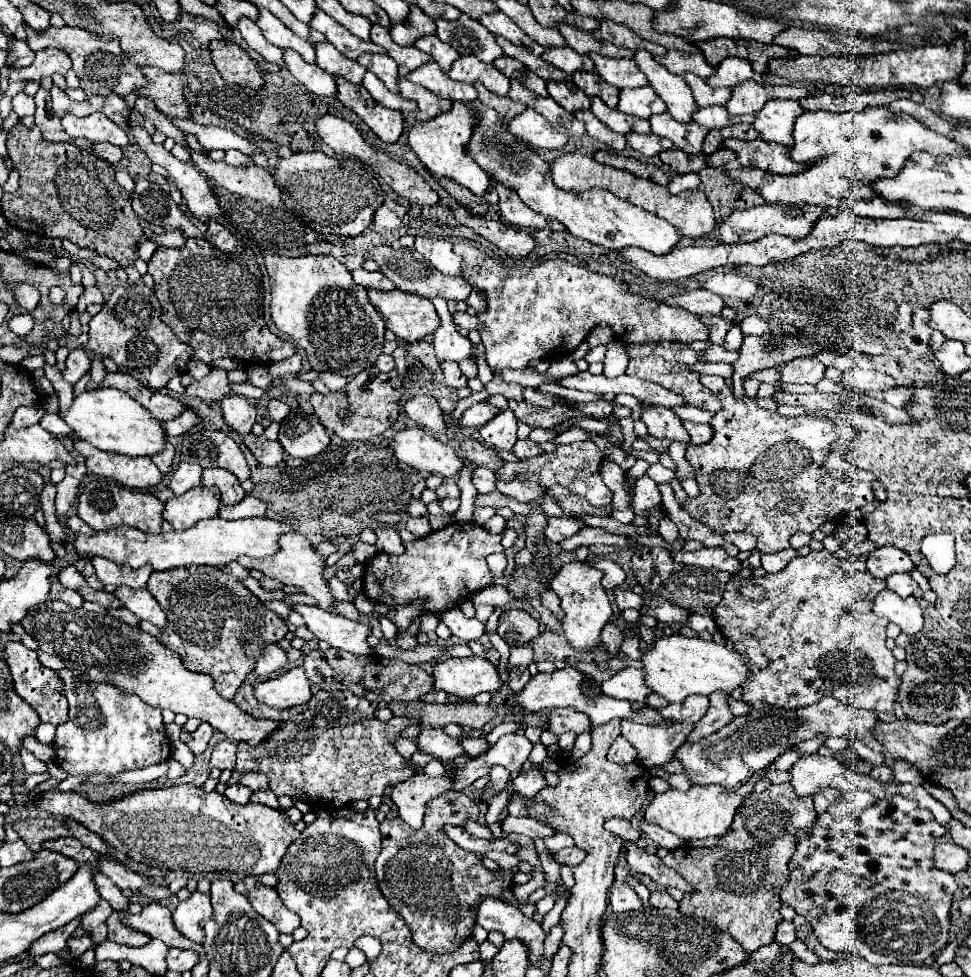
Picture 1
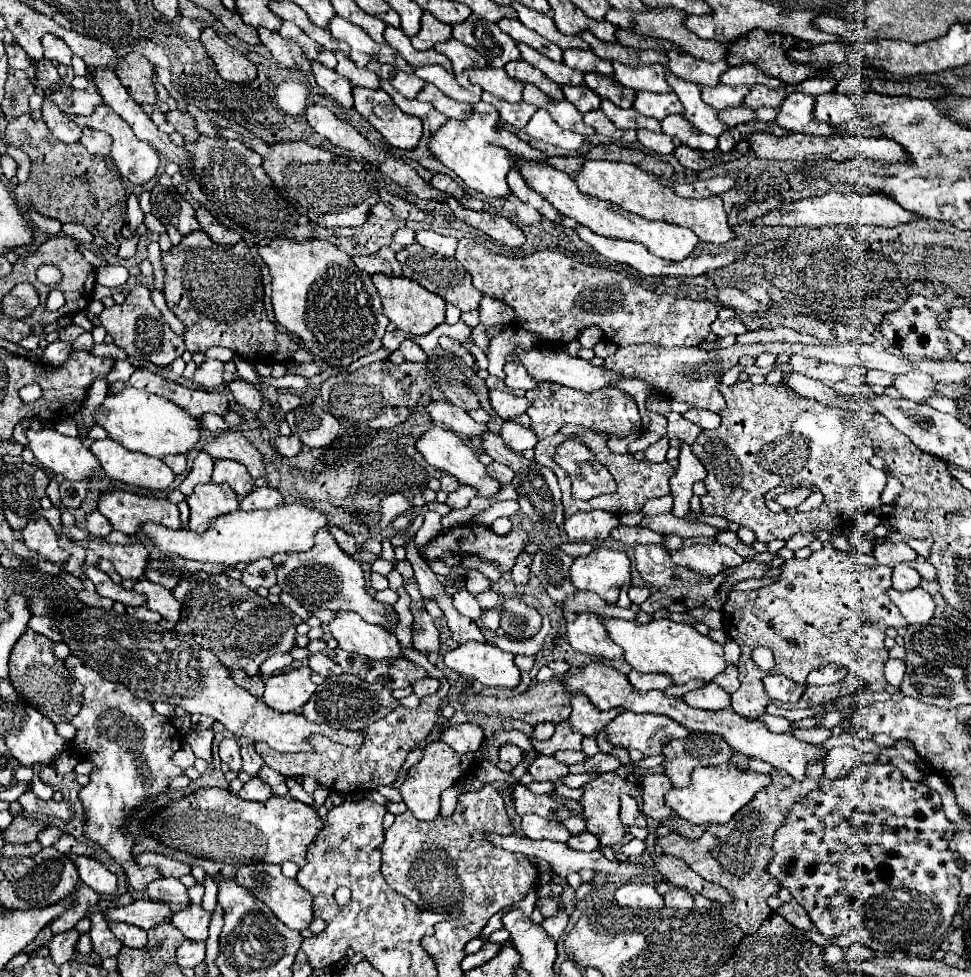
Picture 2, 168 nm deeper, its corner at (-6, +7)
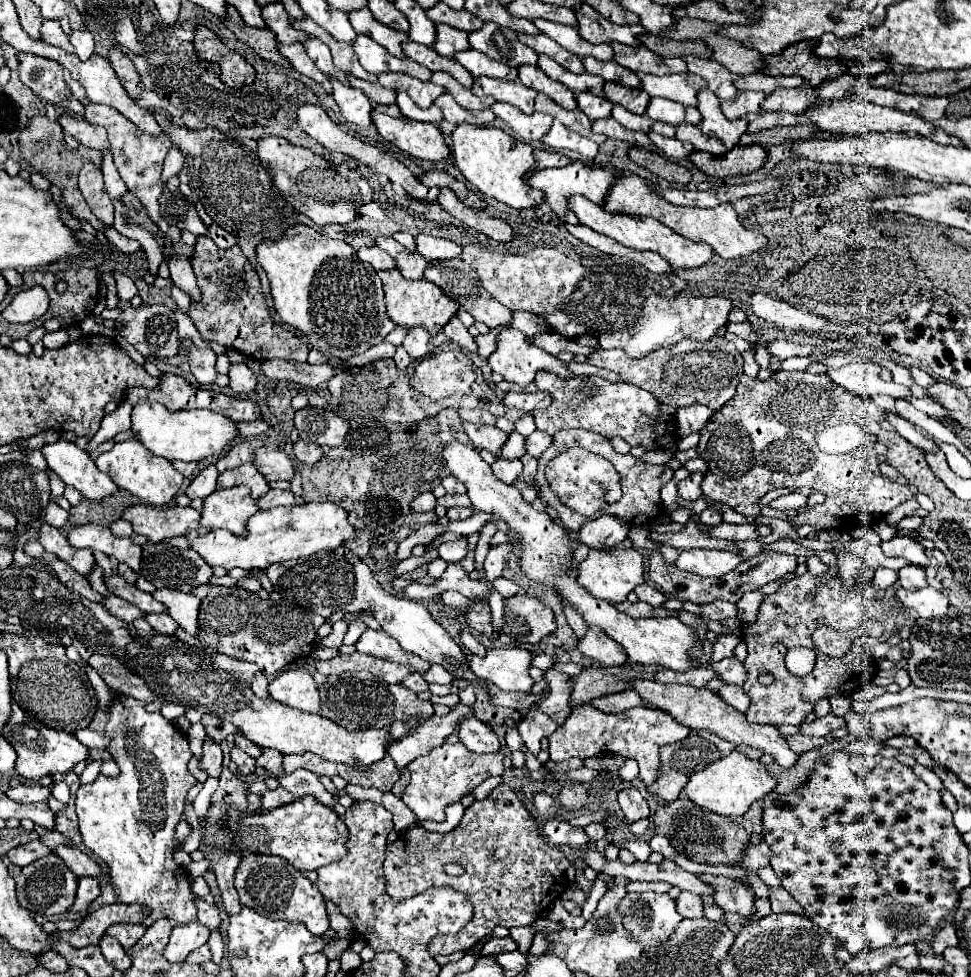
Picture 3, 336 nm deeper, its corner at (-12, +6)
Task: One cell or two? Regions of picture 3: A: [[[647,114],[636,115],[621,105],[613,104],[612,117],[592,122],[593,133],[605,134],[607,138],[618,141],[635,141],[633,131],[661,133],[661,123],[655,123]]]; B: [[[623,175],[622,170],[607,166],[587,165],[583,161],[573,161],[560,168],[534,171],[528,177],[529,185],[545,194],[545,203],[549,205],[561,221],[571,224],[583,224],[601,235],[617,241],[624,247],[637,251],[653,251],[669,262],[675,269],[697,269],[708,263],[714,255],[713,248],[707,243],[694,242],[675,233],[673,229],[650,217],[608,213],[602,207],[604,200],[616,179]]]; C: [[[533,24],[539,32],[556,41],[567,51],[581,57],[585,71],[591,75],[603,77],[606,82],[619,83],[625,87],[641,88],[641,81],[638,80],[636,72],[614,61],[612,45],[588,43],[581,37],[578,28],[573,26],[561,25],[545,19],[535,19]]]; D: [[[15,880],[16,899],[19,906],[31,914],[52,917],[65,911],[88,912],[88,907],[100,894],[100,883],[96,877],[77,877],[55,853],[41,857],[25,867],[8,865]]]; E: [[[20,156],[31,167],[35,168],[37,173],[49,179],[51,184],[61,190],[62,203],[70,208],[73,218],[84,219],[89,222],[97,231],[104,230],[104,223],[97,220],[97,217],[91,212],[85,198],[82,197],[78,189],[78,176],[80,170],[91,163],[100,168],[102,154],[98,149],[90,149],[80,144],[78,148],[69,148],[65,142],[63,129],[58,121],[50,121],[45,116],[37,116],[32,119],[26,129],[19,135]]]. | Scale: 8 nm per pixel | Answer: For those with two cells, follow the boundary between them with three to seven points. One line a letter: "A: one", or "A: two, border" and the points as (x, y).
A: two, border (612, 118), (622, 124), (632, 131)
B: two, border (601, 206), (580, 194), (571, 195), (567, 199), (567, 203), (579, 223)
C: two, border (582, 58), (594, 56), (601, 60), (613, 60)
D: two, border (78, 878), (75, 894), (71, 909)
E: one

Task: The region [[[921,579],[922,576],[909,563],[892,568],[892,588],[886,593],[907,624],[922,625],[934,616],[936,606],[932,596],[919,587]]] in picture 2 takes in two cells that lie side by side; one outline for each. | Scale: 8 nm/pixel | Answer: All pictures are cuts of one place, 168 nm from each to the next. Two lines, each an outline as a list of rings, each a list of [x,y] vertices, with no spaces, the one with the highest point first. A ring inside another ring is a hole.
[[[902,563],[892,568],[892,587],[895,590],[906,591],[918,588],[922,576],[919,572],[909,566],[909,563]]]
[[[892,588],[887,589],[887,596],[896,608],[899,608],[907,624],[922,625],[933,618],[935,604],[930,594],[923,588],[912,588],[912,590],[899,591]]]

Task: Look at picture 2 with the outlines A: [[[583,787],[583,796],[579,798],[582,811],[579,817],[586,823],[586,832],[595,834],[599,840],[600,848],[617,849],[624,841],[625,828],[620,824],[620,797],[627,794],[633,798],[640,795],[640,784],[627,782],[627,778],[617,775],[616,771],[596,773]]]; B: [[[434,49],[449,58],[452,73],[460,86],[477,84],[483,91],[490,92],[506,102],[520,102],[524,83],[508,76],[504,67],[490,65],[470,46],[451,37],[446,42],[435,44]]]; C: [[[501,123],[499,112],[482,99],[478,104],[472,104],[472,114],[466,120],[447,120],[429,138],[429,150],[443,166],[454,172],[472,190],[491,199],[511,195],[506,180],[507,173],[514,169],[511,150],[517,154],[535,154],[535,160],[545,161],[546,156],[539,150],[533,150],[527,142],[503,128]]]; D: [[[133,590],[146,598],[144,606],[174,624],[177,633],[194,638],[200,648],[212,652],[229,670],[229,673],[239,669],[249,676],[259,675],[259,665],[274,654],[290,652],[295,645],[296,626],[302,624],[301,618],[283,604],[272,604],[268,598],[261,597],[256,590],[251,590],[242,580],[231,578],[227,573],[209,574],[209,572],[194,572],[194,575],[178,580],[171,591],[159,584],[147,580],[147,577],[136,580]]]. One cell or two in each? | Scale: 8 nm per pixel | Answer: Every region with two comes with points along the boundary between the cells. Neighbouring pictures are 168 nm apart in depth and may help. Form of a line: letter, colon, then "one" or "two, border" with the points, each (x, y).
A: one
B: two, border (488, 64), (472, 66), (455, 74)
C: one
D: two, border (171, 591), (172, 595), (181, 605), (179, 617), (175, 624)

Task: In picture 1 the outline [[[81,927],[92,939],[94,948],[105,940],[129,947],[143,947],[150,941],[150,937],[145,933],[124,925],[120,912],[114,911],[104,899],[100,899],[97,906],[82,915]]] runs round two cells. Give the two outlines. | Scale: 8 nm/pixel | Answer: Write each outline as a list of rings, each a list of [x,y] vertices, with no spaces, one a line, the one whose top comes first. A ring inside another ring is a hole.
[[[104,899],[97,902],[97,906],[82,915],[81,927],[92,939],[94,948],[108,940],[107,918],[113,913],[113,908]]]
[[[113,910],[111,916],[107,918],[106,924],[109,941],[129,947],[143,947],[149,944],[150,937],[124,925],[118,911]]]

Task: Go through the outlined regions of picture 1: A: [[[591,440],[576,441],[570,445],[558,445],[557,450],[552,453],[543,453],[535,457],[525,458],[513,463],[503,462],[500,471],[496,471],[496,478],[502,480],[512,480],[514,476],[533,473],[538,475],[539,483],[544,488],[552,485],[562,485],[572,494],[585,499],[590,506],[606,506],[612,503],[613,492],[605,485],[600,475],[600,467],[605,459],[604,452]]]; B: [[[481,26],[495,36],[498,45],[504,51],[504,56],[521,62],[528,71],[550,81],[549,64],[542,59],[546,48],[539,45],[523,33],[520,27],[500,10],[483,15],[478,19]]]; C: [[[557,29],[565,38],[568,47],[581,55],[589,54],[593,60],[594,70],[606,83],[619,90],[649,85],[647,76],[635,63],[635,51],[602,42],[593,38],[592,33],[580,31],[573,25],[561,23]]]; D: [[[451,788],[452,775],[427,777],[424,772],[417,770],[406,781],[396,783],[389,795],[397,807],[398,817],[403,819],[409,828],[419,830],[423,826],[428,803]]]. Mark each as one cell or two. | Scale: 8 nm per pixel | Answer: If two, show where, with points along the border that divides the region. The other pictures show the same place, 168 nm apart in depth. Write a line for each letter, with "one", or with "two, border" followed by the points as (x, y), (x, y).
A: one
B: two, border (495, 36), (500, 35), (517, 45), (522, 44), (541, 57)
C: two, border (588, 53), (592, 51), (609, 57), (633, 59)
D: one

